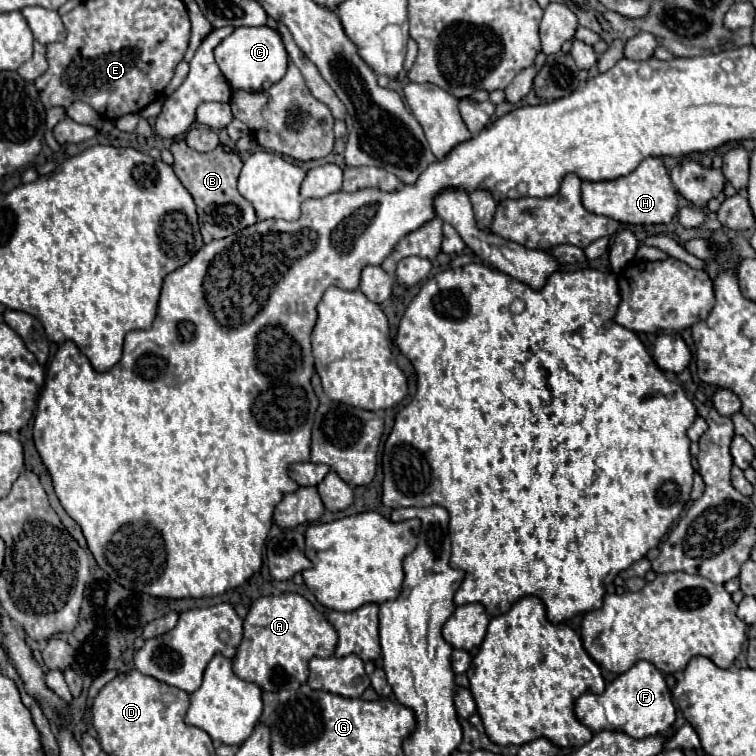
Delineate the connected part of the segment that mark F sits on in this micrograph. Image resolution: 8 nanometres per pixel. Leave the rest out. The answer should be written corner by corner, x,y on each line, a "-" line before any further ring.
637,662
629,672
615,678
603,694
583,694
575,702
575,716
593,732
613,730
631,738
649,738
663,734
675,722
675,706
661,672
651,662

